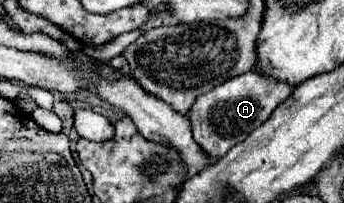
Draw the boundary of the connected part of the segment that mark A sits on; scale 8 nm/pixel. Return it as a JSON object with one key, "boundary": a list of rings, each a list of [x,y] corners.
{"boundary":[[[247,72],[231,78],[231,82],[223,82],[215,90],[201,94],[189,112],[195,142],[215,158],[225,156],[235,144],[243,142],[253,130],[257,130],[271,112],[293,94],[293,90],[295,86],[279,82],[277,78],[265,78],[257,72]]]}

